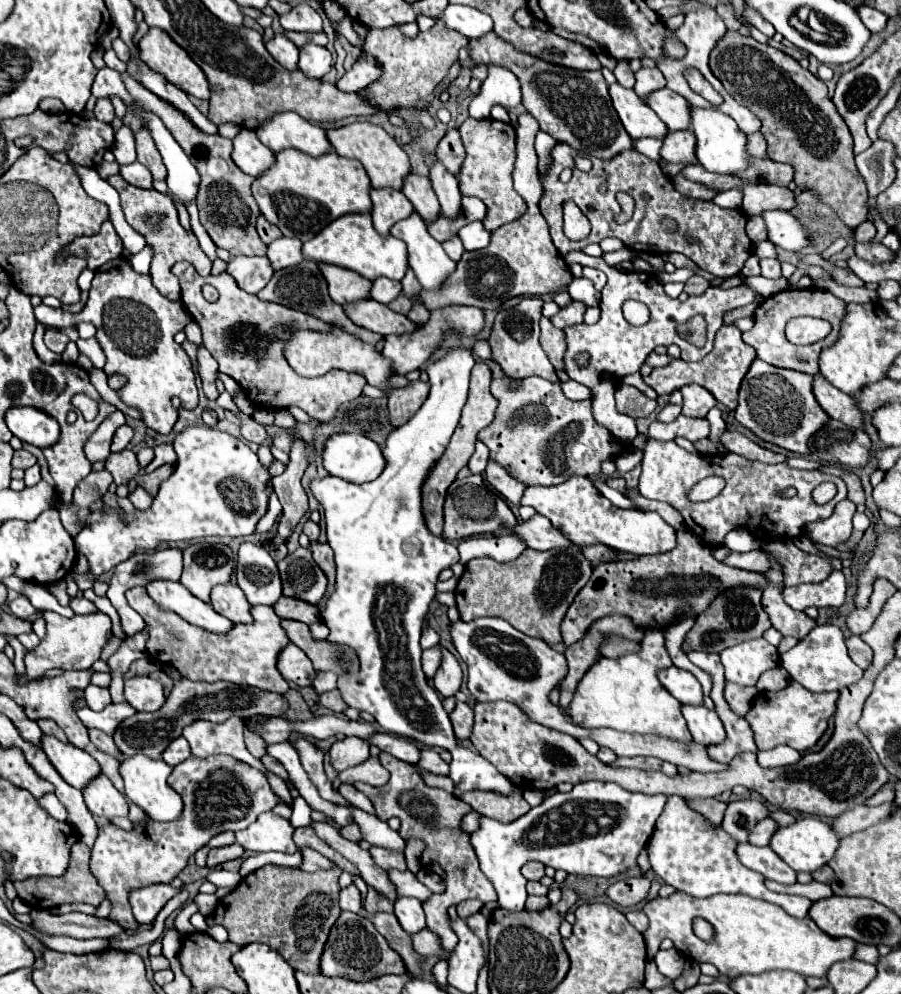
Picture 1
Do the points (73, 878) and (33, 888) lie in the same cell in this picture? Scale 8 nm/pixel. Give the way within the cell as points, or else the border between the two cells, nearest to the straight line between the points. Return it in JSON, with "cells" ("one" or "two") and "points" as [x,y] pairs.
{"cells":"one","points":[[53,883]]}

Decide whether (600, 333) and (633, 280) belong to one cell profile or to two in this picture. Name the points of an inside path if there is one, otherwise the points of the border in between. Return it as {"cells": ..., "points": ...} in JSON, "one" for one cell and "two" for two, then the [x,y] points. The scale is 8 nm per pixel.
{"cells":"one","points":[[605,321],[612,308],[631,288]]}

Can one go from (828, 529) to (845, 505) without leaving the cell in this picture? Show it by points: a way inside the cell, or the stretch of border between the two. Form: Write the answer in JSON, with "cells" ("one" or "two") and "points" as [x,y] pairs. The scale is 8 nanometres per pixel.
{"cells":"one","points":[[839,519]]}

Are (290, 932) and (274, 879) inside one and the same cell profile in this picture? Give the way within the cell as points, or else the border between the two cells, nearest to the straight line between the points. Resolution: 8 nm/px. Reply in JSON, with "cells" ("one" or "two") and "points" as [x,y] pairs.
{"cells":"one","points":[[288,932]]}

